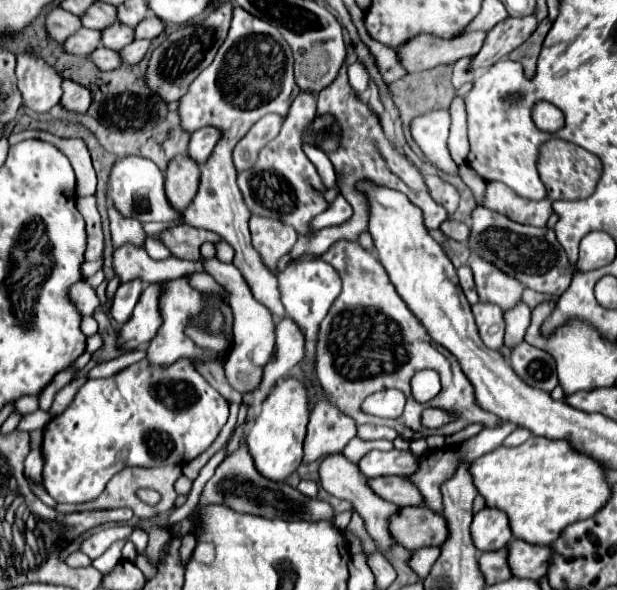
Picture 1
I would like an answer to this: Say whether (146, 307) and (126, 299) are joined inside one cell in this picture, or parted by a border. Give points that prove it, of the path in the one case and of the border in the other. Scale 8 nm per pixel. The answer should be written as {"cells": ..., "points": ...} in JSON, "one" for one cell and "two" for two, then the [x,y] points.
{"cells":"two","points":[[118,326],[122,326],[133,315],[134,307],[136,306],[136,303],[138,302],[140,295],[142,294],[142,289],[144,285]]}

